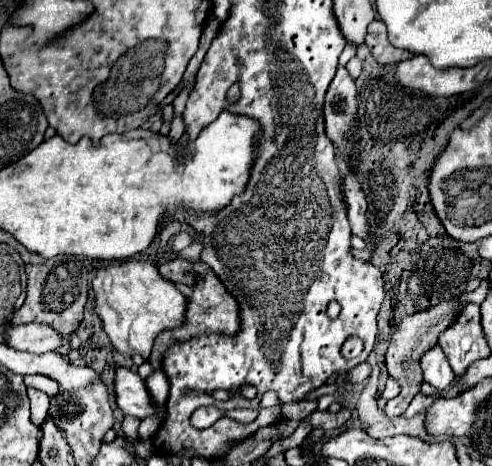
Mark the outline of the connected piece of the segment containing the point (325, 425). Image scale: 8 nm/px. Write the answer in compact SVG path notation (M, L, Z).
M342 407L340 413L333 413L329 410L316 410L310 415L309 423L313 428L329 430L342 427L350 419L350 415L352 415L352 411L348 407Z

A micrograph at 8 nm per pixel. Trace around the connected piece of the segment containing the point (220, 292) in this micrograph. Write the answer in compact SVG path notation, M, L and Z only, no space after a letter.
M208 271L204 277L198 277L194 287L192 287L192 293L188 295L188 305L186 305L186 315L184 315L184 323L176 329L166 329L162 331L156 341L154 341L154 349L152 349L152 355L150 355L150 365L152 367L158 367L162 365L162 355L164 351L176 343L176 341L186 341L194 335L200 335L200 333L228 333L228 335L234 335L238 331L238 325L240 325L240 315L238 315L238 303L234 301L234 297L224 289L224 285L220 283L220 279Z

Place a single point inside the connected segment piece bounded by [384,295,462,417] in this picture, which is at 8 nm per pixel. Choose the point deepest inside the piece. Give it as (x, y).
(417, 333)

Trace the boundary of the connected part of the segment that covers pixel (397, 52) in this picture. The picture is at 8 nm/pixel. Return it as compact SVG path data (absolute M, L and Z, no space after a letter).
M376 19L370 23L368 27L368 35L366 35L366 45L372 53L372 57L382 63L382 65L394 65L394 63L400 63L400 61L406 61L410 59L414 53L410 51L404 51L404 49L396 49L390 45L388 37L386 37L386 25Z

